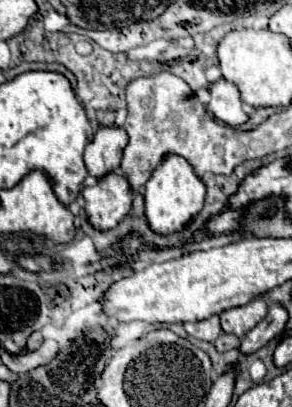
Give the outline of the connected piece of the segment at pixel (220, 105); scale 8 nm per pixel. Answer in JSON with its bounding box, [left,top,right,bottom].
[208,79,250,127]

